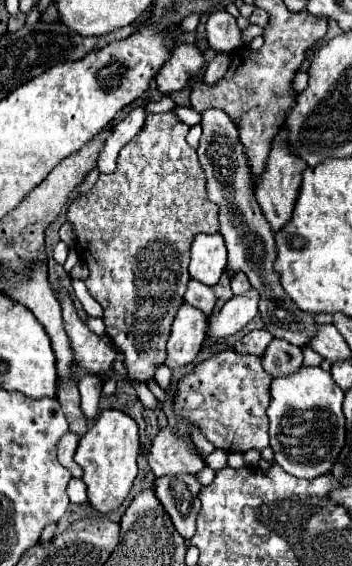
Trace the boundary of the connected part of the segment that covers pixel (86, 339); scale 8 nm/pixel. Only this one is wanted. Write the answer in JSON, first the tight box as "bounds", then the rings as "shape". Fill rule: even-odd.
{"bounds":[59,292,117,374],"shape":[[[61,292],[59,296],[61,308],[63,308],[63,322],[65,322],[65,330],[67,336],[71,340],[71,348],[73,348],[73,358],[75,358],[75,366],[91,372],[91,374],[113,374],[113,362],[117,360],[117,352],[113,348],[111,338],[103,338],[95,332],[91,332],[87,328],[87,324],[83,320],[79,320],[75,308],[73,308],[73,300],[67,296],[67,292]]]}

